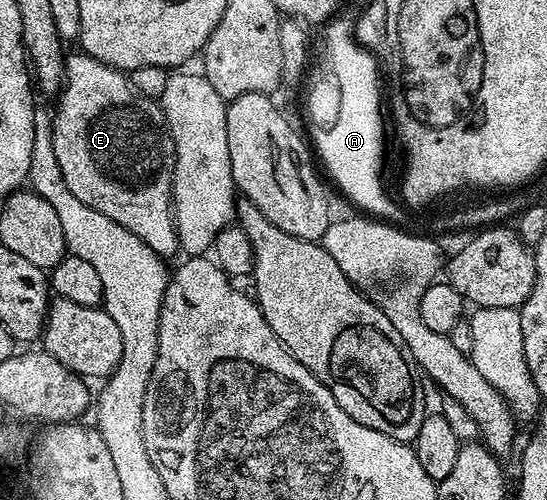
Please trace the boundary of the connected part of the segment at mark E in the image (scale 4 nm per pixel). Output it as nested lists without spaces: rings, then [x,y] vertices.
[[[75,50],[66,56],[66,74],[62,77],[62,87],[57,93],[58,109],[52,112],[52,127],[50,129],[50,141],[56,154],[56,162],[62,171],[62,180],[66,184],[67,190],[76,194],[84,206],[92,210],[100,210],[107,218],[112,218],[112,222],[120,222],[124,230],[132,230],[136,238],[143,240],[157,256],[170,258],[173,252],[179,251],[178,228],[174,225],[174,140],[170,137],[170,127],[166,124],[166,119],[162,113],[162,105],[157,100],[150,100],[143,93],[132,90],[130,78],[127,73],[108,66],[96,58],[86,55],[81,50]]]

